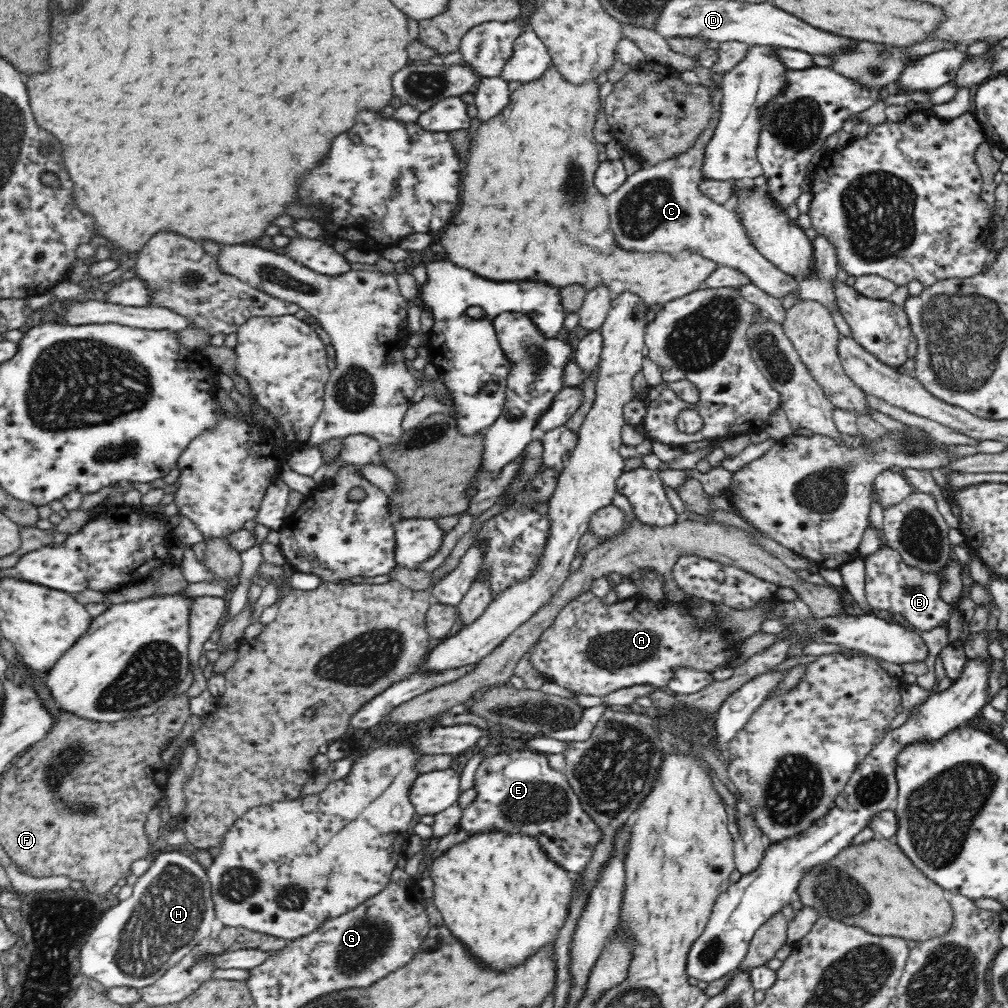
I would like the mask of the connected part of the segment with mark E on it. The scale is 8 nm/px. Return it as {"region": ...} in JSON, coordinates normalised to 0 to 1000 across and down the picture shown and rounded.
{"region":[[[524,743],[512,744],[506,748],[495,747],[482,750],[471,766],[473,791],[458,803],[455,819],[463,827],[472,827],[484,823],[515,825],[534,832],[541,846],[566,868],[579,866],[579,861],[589,847],[591,838],[597,831],[597,824],[591,814],[579,804],[574,790],[567,784],[558,765],[552,765],[544,759],[543,750]]]}

